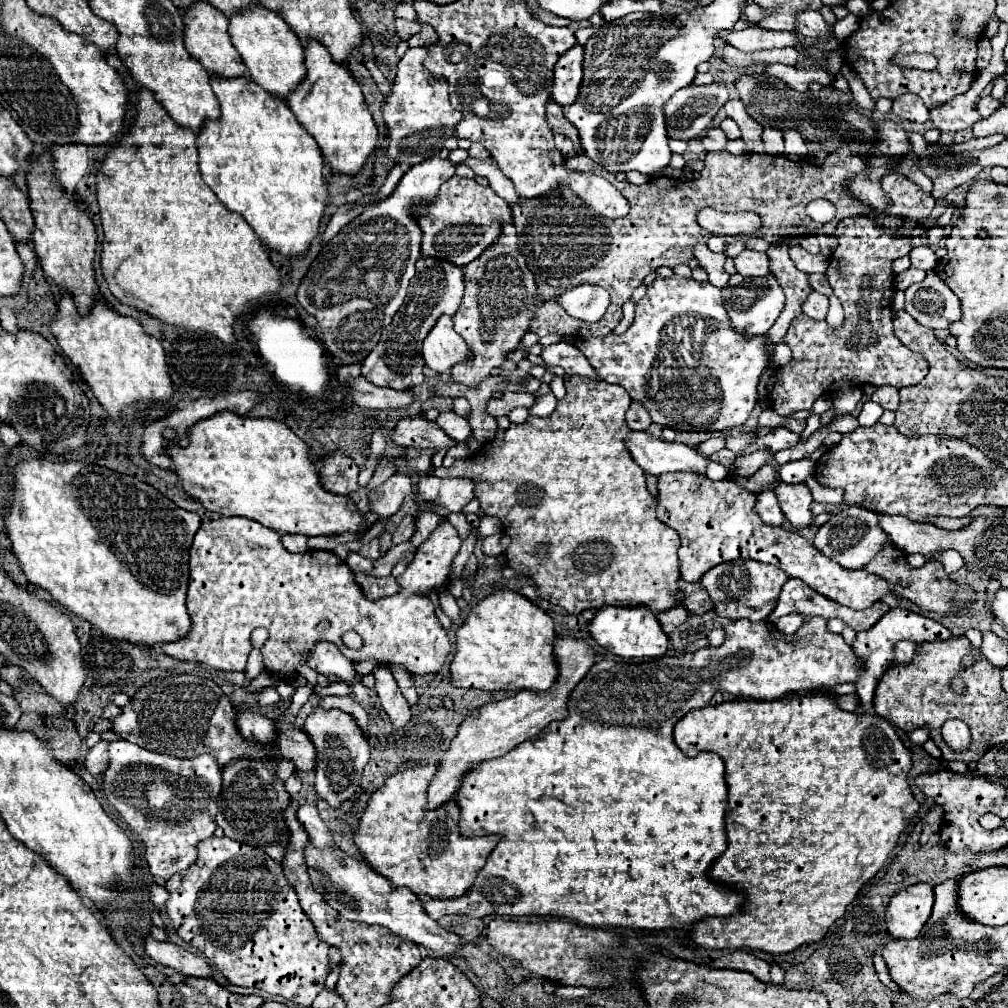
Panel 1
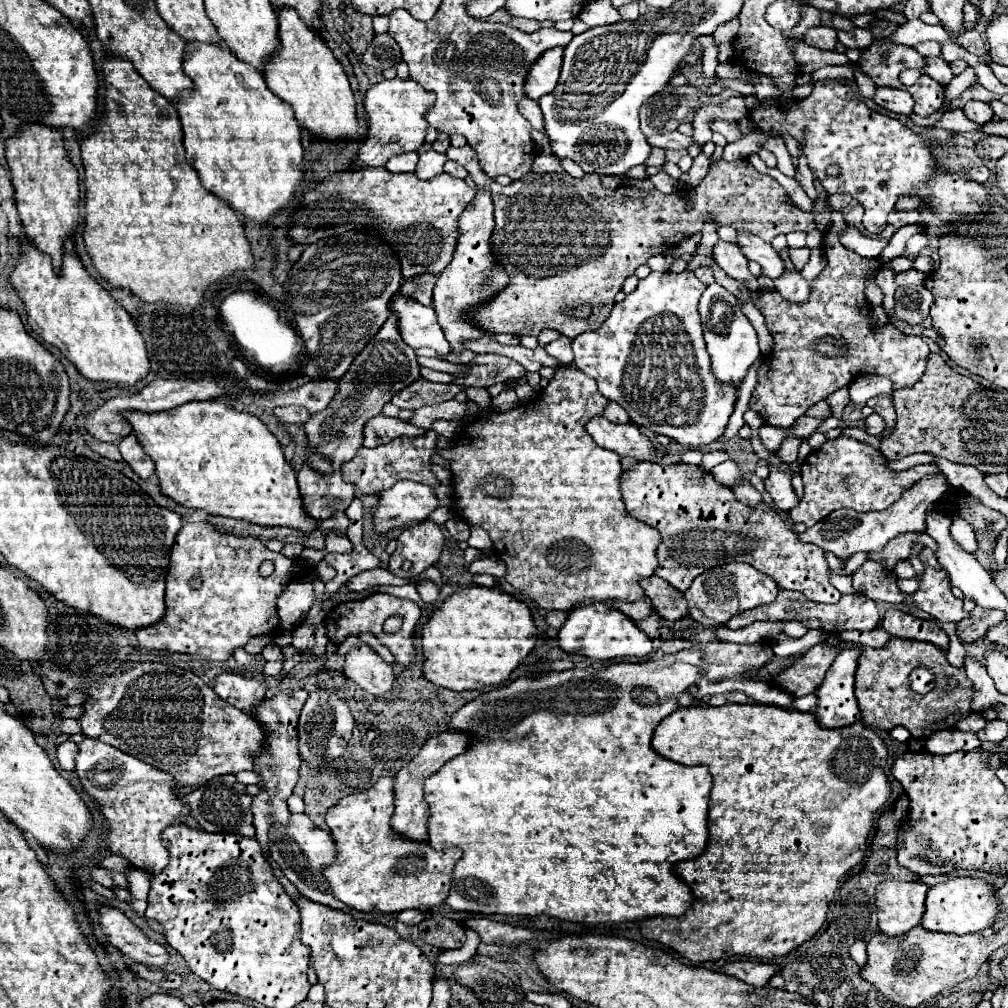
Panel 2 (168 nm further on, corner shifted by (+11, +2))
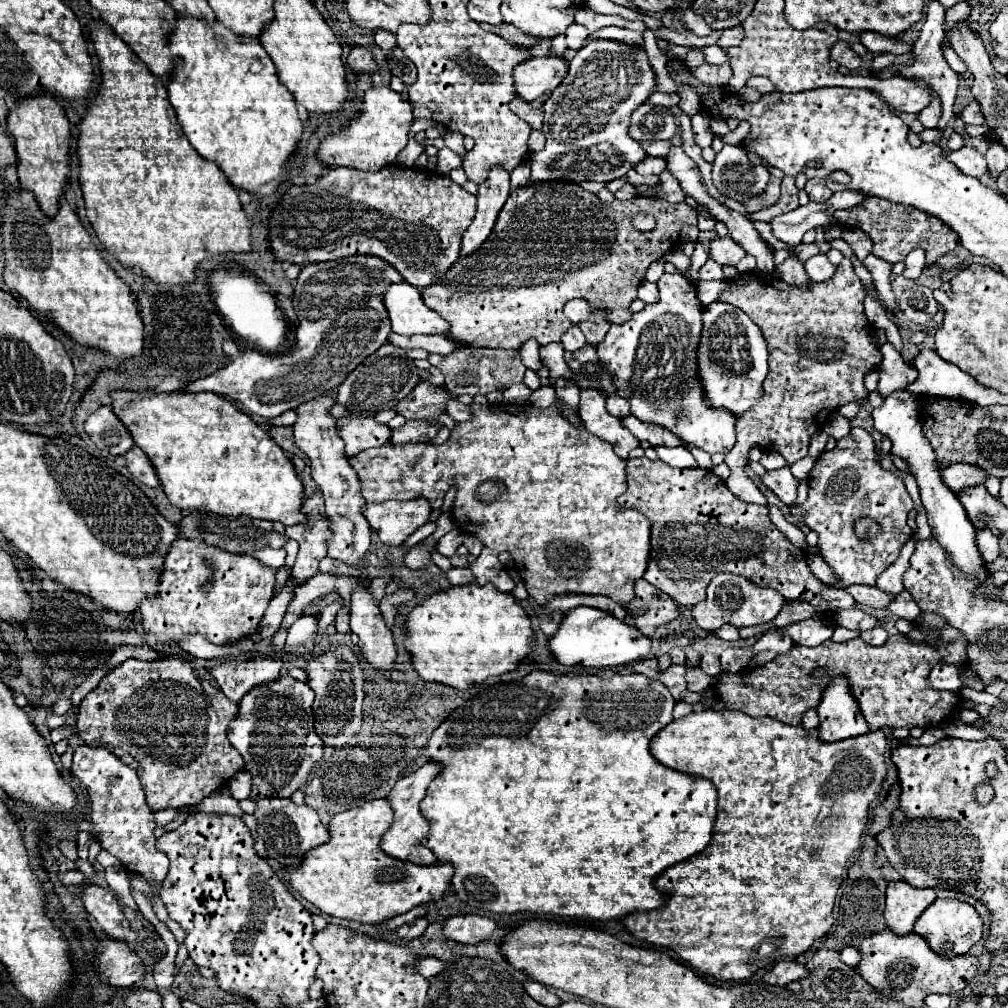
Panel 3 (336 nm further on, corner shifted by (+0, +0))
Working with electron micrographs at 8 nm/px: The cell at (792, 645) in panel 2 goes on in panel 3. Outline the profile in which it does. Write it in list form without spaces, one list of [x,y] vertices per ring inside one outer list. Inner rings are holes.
[[[772,628],[772,630],[768,630],[756,644],[752,644],[750,650],[754,650],[756,654],[758,654],[758,652],[764,652],[764,650],[772,650],[772,652],[776,652],[776,654],[784,654],[784,652],[788,652],[792,646],[793,642],[790,636],[784,633],[782,628]]]

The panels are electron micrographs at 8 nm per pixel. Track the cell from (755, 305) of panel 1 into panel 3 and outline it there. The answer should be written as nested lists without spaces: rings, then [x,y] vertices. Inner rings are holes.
[[[712,302],[702,314],[702,334],[698,344],[698,380],[708,406],[740,414],[752,408],[762,394],[762,382],[768,374],[768,350],[760,328],[734,306]]]

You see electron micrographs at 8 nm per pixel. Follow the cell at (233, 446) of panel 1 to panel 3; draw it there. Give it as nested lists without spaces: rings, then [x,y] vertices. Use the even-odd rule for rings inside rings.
[[[148,388],[144,392],[134,390],[112,390],[112,410],[118,420],[128,428],[134,444],[148,454],[156,476],[164,488],[168,500],[178,508],[190,510],[212,510],[214,514],[226,516],[252,516],[270,522],[282,522],[286,526],[306,522],[300,512],[304,490],[294,470],[294,464],[284,456],[282,448],[244,412],[232,402],[214,392],[156,392]]]

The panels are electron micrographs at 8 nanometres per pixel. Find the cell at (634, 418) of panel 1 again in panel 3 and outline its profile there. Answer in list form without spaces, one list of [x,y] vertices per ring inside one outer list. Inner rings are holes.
[[[612,394],[608,400],[606,400],[606,410],[616,416],[616,418],[626,418],[630,414],[630,406],[624,398],[620,398],[618,394]]]

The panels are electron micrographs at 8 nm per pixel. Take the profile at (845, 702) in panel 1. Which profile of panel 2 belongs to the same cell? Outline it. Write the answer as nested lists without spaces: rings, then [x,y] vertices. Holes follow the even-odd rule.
[[[807,694],[803,698],[795,698],[793,708],[801,710],[801,712],[815,712],[817,710],[817,694]]]

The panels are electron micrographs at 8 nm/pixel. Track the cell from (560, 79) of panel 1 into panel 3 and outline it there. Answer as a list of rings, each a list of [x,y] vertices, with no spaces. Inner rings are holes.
[[[560,56],[528,58],[526,62],[520,62],[512,72],[516,94],[530,102],[548,90],[552,92],[564,80],[564,74],[568,72],[566,66],[568,64]]]

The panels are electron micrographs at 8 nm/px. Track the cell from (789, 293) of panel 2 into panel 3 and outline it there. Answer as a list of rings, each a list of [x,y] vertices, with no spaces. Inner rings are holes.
[[[786,258],[782,264],[778,264],[774,268],[774,272],[778,278],[782,278],[784,282],[788,282],[792,286],[806,286],[806,282],[808,282],[804,262],[800,262],[798,258]]]

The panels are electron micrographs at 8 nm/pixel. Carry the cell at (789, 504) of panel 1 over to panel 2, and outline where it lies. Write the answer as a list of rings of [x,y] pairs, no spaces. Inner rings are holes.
[[[793,462],[793,464],[791,464],[791,470],[789,470],[787,474],[781,472],[781,470],[769,468],[771,474],[769,474],[769,478],[765,480],[767,492],[771,494],[775,506],[777,506],[779,510],[783,510],[783,512],[789,512],[791,508],[795,508],[795,506],[799,504],[799,498],[797,498],[793,486],[791,486],[791,478],[793,478],[793,472],[797,470],[797,466],[799,466],[799,464]]]

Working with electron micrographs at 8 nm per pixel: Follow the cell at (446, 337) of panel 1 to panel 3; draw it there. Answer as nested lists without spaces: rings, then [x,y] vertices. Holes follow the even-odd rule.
[[[408,282],[390,284],[384,292],[384,306],[396,334],[444,334],[448,330],[448,322],[434,310],[428,310],[420,298],[420,290]]]

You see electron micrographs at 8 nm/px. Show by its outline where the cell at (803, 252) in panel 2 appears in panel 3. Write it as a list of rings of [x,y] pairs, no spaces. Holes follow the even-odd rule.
[[[816,254],[816,256],[808,258],[808,260],[804,262],[804,266],[806,266],[808,276],[810,276],[814,282],[824,282],[824,280],[832,278],[834,272],[836,272],[836,266],[830,264],[830,260],[826,258],[826,254]]]

